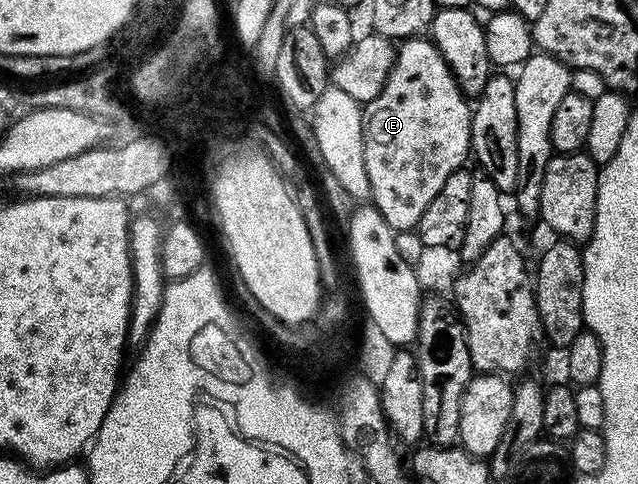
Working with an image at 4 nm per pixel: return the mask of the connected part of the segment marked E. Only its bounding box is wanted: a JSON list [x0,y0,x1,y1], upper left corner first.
[362,40,471,231]

